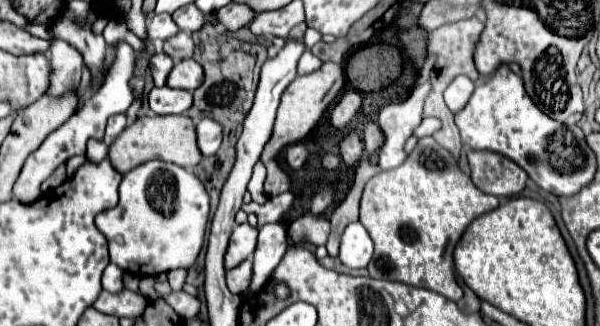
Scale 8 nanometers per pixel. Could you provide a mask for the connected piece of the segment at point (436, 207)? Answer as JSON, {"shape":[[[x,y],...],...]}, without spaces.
{"shape":[[[432,136],[418,138],[416,148],[408,154],[402,166],[376,174],[366,186],[360,202],[360,222],[368,230],[374,240],[374,256],[368,264],[368,272],[372,278],[380,280],[398,280],[408,286],[420,286],[434,290],[446,296],[452,302],[462,298],[462,288],[454,280],[454,264],[452,264],[452,248],[456,240],[464,234],[468,224],[480,214],[494,210],[500,204],[496,196],[490,196],[478,190],[470,176],[466,176],[448,150],[440,148]]]}

